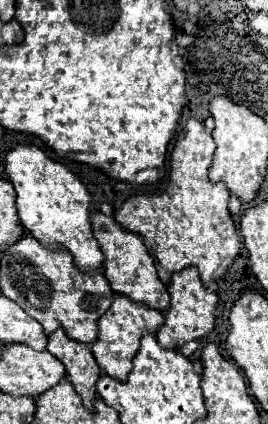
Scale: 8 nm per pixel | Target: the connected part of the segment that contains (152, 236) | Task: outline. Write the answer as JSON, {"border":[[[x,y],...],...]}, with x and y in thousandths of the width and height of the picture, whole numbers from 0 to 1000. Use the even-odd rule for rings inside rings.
{"border":[[[705,278],[638,358],[631,443],[601,458],[519,458],[481,467],[422,505],[451,538],[534,561],[534,575],[549,580],[549,594],[563,594],[608,670],[631,670],[653,642],[720,627],[743,637],[757,675],[780,679],[787,665],[840,651],[892,594],[899,575],[884,533],[847,495],[854,448],[825,429],[795,434],[772,420],[795,358],[802,335],[772,316],[765,297],[743,283]]]}

